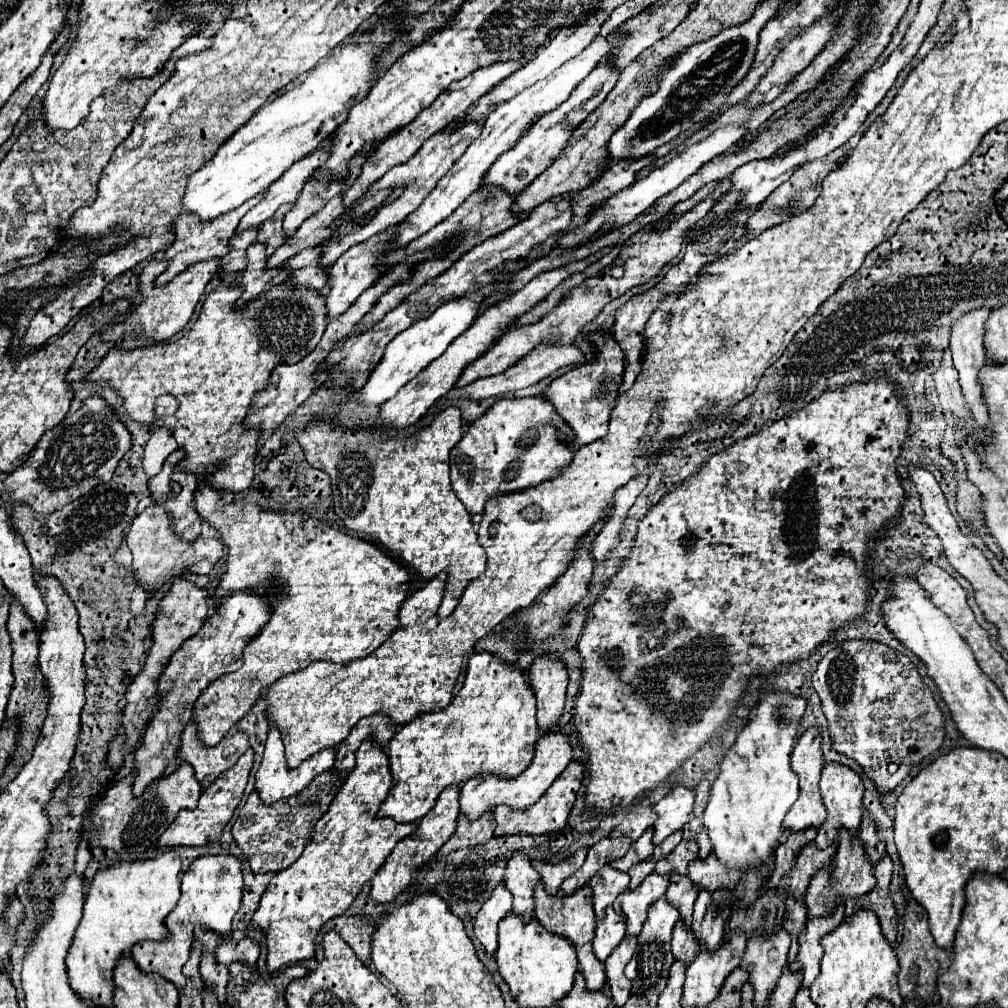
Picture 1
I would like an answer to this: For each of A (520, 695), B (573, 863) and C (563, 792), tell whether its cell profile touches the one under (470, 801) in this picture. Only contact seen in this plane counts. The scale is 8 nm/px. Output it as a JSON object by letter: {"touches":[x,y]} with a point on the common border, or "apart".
{"A":{"touches":[503,777]},"B":"apart","C":{"touches":[537,799]}}

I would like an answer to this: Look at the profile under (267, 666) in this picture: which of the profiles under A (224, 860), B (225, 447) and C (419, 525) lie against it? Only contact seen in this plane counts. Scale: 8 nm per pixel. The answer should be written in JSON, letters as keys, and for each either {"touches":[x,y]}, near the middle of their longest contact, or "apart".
{"A":"apart","B":{"touches":[212,487]},"C":{"touches":[379,548]}}

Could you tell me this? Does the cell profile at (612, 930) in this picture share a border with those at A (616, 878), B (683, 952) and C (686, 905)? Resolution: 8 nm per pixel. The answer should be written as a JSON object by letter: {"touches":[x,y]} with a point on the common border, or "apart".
{"A":{"touches":[605,913]},"B":"apart","C":"apart"}

